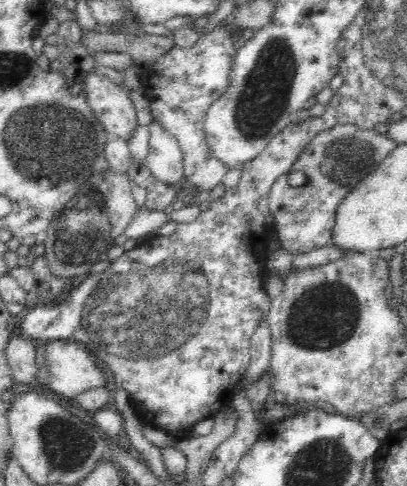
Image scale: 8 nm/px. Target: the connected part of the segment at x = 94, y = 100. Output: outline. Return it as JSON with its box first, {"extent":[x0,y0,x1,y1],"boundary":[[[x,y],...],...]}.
{"extent":[80,71,138,140],"boundary":[[[95,71],[86,75],[83,85],[80,95],[86,98],[86,104],[102,128],[108,134],[124,140],[130,139],[130,133],[134,133],[138,121],[128,91]]]}

